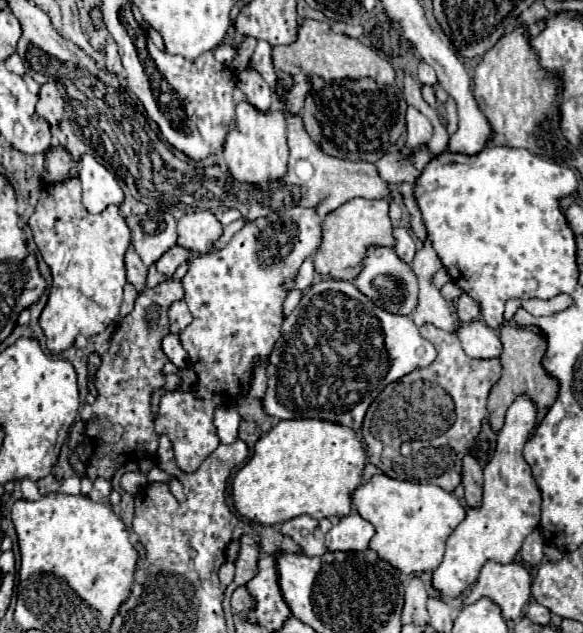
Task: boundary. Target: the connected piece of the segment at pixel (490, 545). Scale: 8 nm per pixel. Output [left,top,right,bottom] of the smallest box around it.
[431,396,541,598]

